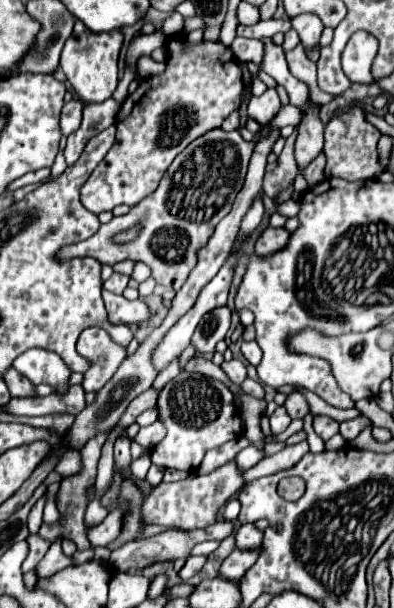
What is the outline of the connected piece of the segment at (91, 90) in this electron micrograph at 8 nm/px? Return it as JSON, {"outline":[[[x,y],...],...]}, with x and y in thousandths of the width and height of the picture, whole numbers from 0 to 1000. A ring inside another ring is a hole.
{"outline":[[[193,35],[183,58],[173,61],[157,94],[152,94],[152,110],[183,140],[188,153],[208,163],[208,169],[264,169],[269,163],[284,160],[294,140],[299,140],[299,87],[310,77],[310,54],[305,51],[279,51],[279,54],[239,54],[228,51],[208,35]]]}

